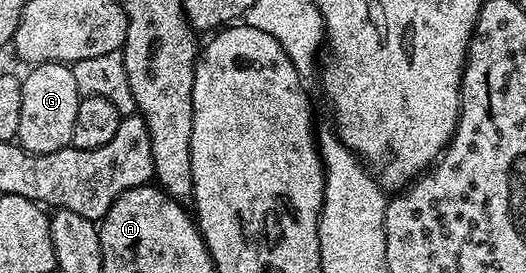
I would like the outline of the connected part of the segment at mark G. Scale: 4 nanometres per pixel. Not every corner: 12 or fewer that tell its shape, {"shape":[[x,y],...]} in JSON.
{"shape":[[63,61],[21,77],[16,144],[70,148],[81,92]]}

